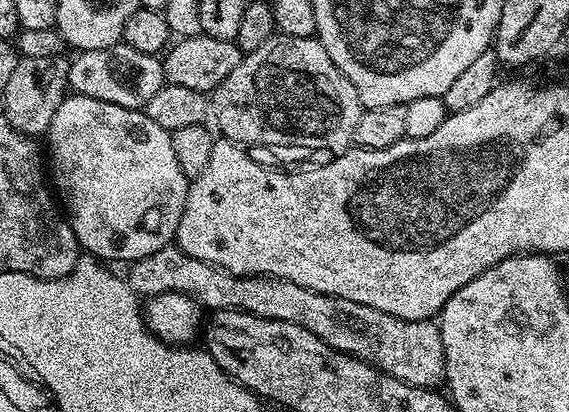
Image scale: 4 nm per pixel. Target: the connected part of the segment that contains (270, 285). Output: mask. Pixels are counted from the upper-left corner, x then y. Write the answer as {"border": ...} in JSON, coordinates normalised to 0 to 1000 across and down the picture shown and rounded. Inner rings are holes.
{"border":[[[295,595],[276,604],[276,614],[262,614],[262,624],[248,624],[228,641],[220,658],[220,675],[246,721],[267,716],[330,716],[351,748],[374,755],[429,755],[460,774],[480,779],[508,779],[515,789],[529,789],[529,799],[543,799],[571,837],[603,852],[629,871],[652,881],[666,900],[684,905],[705,925],[728,939],[763,942],[780,927],[782,847],[775,828],[770,782],[742,774],[740,779],[712,779],[705,769],[691,769],[684,760],[670,760],[670,750],[656,750],[649,740],[627,740],[627,731],[606,731],[606,721],[585,721],[571,711],[557,711],[550,701],[536,701],[529,692],[515,692],[499,677],[450,672],[446,667],[406,667],[387,648],[367,643],[360,633],[346,633],[346,624],[332,624],[311,595]]]}

